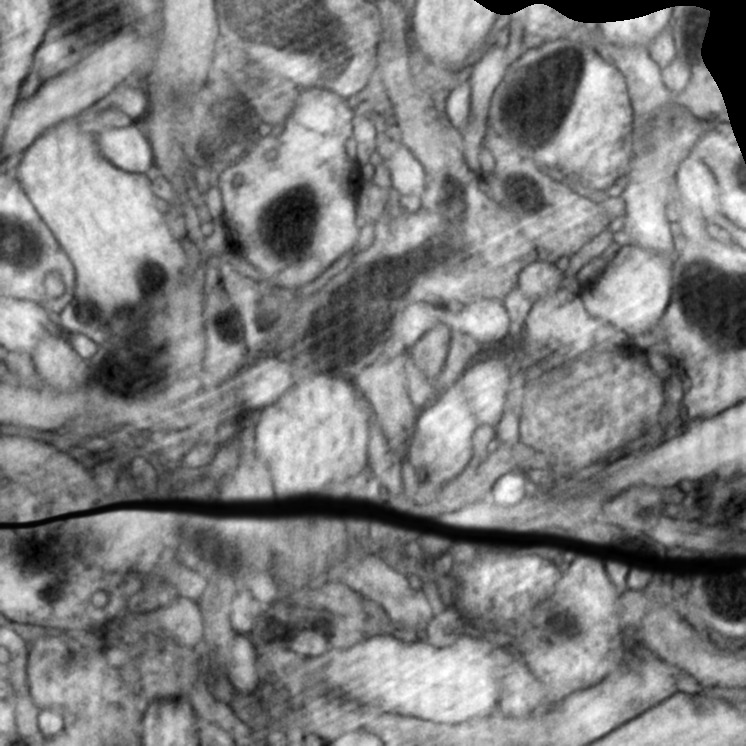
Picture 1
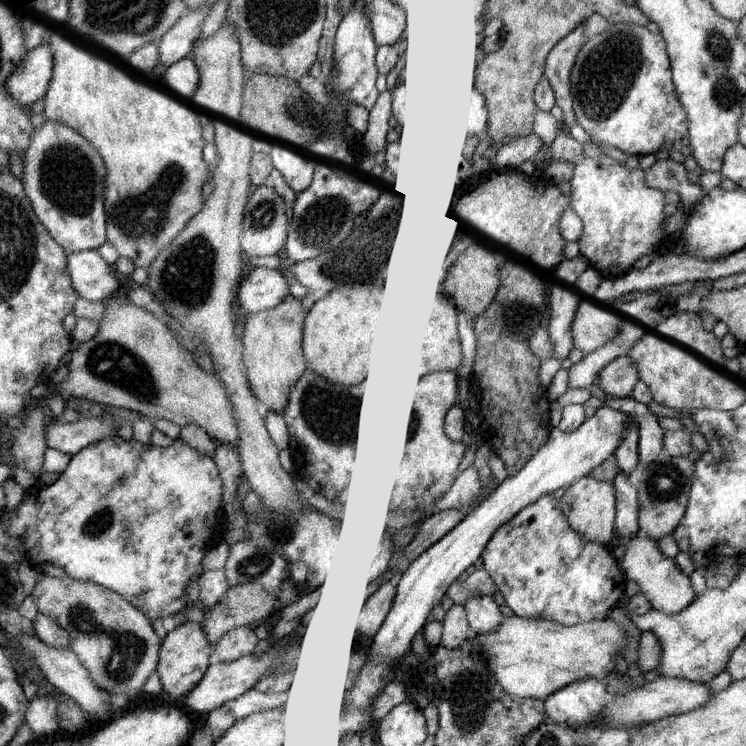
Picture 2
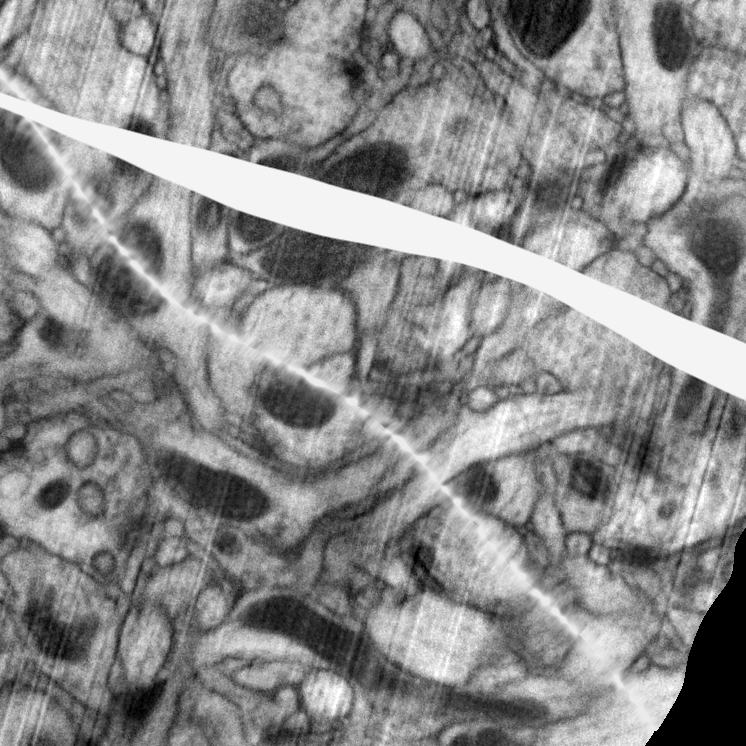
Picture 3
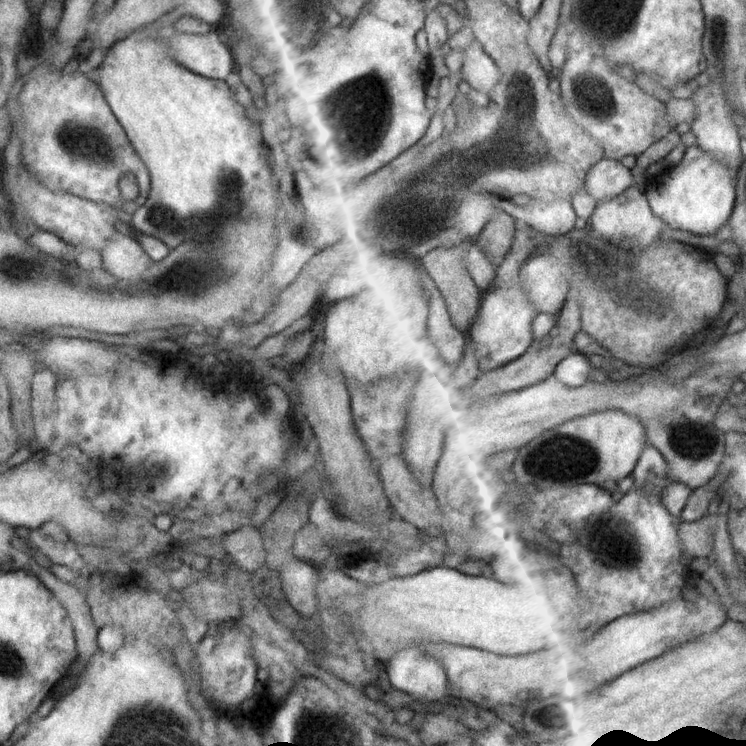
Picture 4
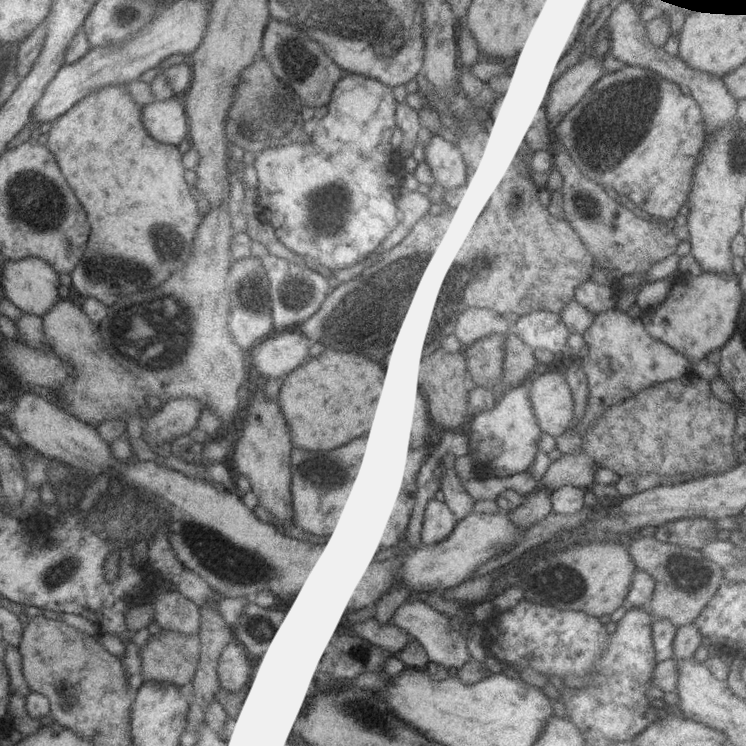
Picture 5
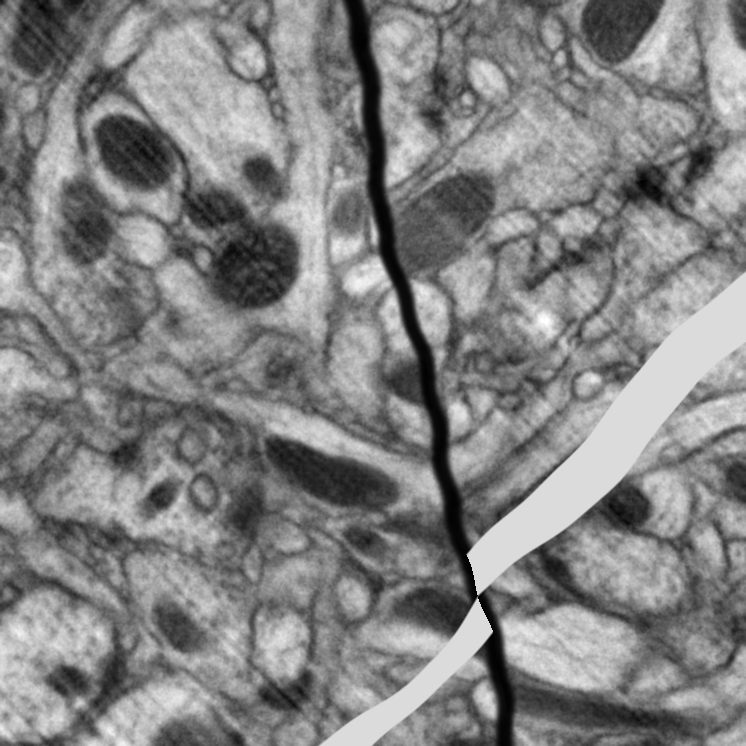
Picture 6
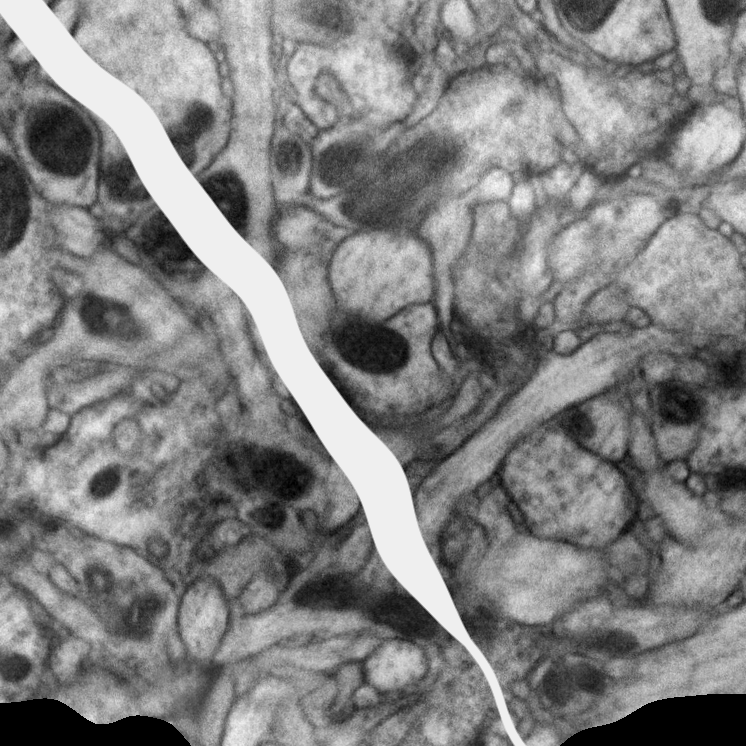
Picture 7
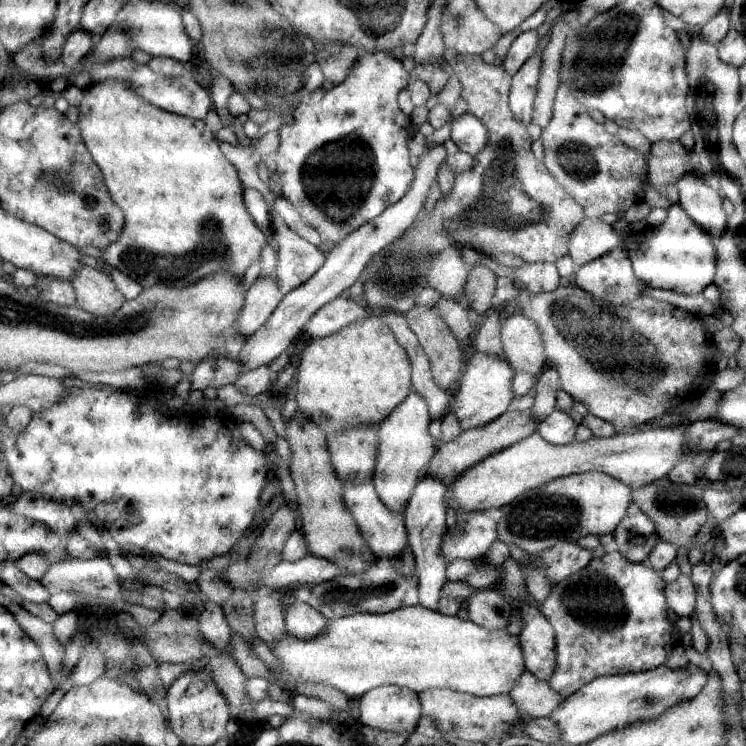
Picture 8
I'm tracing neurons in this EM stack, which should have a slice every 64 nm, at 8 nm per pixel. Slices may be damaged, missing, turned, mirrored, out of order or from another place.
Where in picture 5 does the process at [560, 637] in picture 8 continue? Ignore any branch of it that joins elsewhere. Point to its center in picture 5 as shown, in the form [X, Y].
[613, 714]

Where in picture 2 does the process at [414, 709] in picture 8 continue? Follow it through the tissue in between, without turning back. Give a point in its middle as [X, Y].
[404, 732]

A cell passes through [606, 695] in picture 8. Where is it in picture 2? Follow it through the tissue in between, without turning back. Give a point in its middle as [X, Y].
[697, 644]

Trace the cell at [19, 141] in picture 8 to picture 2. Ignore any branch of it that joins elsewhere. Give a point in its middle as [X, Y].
[65, 178]

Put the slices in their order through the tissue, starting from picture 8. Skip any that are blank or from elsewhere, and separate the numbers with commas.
8, 4, 1, 5, 6, 3, 7, 2

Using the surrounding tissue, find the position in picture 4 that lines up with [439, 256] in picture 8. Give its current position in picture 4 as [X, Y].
[456, 198]

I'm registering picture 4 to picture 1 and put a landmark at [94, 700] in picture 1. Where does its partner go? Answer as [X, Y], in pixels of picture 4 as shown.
[155, 621]

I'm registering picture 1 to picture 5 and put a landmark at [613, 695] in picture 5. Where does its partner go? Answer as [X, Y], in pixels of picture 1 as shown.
[573, 640]

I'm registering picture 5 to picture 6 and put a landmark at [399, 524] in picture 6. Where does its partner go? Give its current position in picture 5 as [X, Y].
[284, 605]

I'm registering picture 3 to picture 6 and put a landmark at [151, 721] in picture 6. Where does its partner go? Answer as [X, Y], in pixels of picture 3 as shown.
[14, 724]

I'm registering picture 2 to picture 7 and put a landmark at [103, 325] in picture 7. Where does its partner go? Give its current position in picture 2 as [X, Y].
[108, 368]

